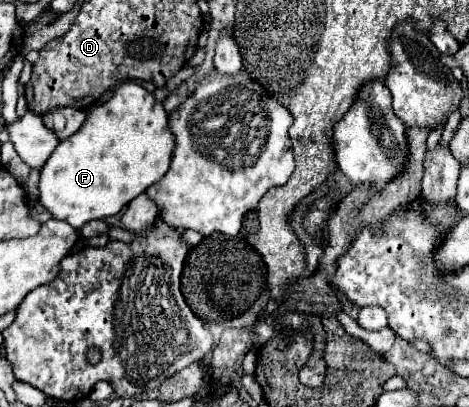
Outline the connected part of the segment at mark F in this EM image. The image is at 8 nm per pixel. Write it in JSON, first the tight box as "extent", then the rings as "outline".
{"extent":[38,81,174,229],"outline":[[[134,81],[122,83],[108,103],[98,105],[98,109],[92,107],[86,123],[74,135],[60,141],[50,159],[44,163],[38,181],[38,201],[46,211],[52,213],[54,219],[66,221],[74,229],[80,229],[92,219],[112,217],[134,197],[144,193],[152,183],[162,179],[170,165],[172,145],[174,137],[168,129],[168,117],[162,103],[158,103],[142,85]]]}

